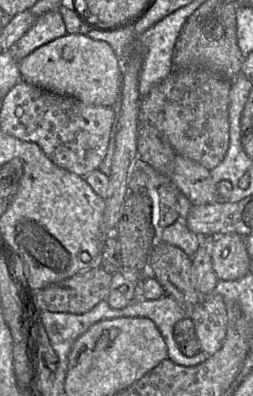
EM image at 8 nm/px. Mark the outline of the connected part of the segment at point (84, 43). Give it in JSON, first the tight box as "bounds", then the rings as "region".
{"bounds":[19,33,121,107],"region":[[[67,33],[40,46],[19,62],[19,69],[23,81],[86,104],[112,107],[120,97],[121,59],[108,43],[83,34]]]}

